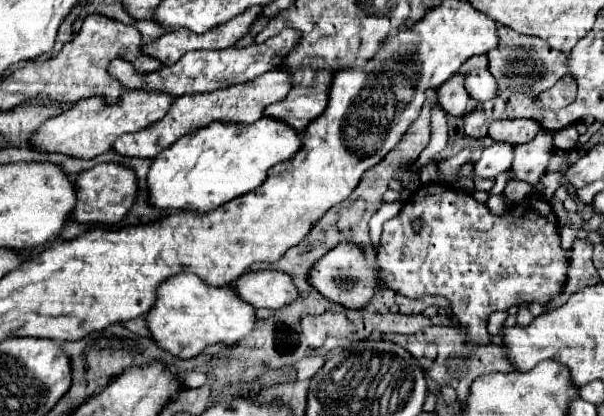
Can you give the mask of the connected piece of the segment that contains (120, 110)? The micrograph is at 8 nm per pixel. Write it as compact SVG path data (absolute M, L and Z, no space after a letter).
M125 92L119 104L107 104L103 98L83 98L75 102L61 116L47 120L33 136L31 144L37 150L63 152L77 158L95 158L113 148L113 142L127 132L139 132L149 124L161 120L167 108L175 102L175 96L163 96L163 92Z

